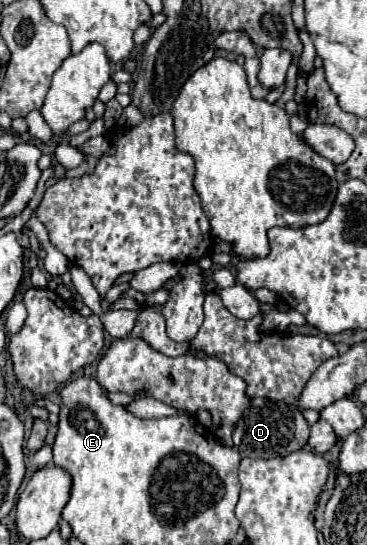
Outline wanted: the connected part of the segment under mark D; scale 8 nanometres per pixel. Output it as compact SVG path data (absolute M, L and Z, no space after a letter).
M251 399L251 405L235 425L233 441L235 447L251 459L267 459L267 457L285 457L287 453L299 451L307 445L309 425L297 405L287 405L283 401L267 401L267 399Z

